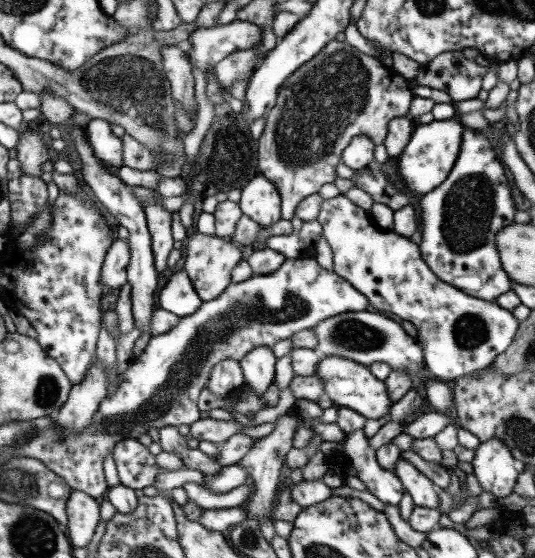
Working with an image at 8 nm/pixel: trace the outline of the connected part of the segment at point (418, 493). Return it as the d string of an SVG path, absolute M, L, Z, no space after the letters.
M402 457L396 461L394 475L402 483L404 491L412 497L414 507L424 507L424 509L438 509L440 497L436 491L436 485L432 485L430 479L426 479L422 473L418 473L412 465L408 465Z

